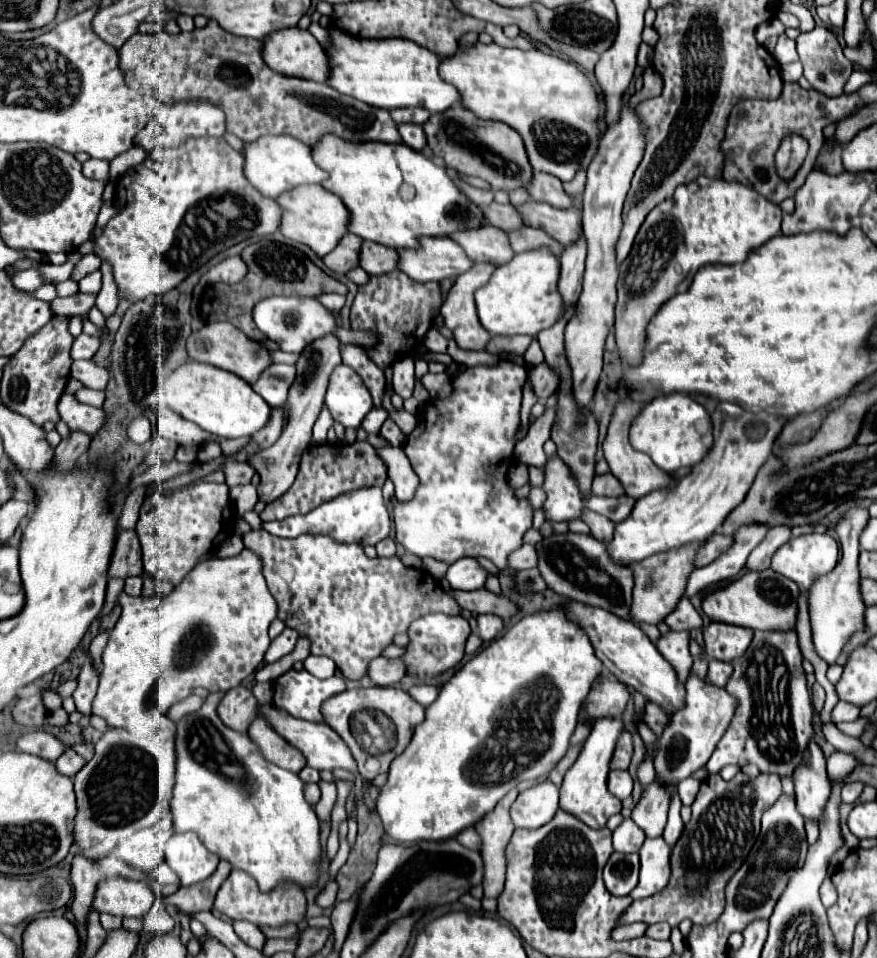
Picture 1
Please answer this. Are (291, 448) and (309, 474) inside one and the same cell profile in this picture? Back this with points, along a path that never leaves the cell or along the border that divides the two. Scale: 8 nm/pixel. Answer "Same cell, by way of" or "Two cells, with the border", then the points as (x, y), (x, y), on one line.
Two cells, with the border (266, 504), (275, 501), (292, 487), (299, 471), (301, 456), (311, 446)

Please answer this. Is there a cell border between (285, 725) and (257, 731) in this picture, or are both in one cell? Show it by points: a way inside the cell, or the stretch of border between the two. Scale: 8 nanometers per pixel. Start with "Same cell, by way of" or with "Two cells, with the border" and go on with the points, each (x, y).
Two cells, with the border (260, 713), (264, 714), (265, 718), (268, 718), (272, 727), (275, 727), (275, 730), (282, 737), (285, 737), (294, 747), (300, 749)

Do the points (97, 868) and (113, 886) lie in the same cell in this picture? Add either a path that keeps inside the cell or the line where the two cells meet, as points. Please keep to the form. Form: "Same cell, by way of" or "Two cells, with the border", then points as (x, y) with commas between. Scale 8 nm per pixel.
Two cells, with the border (93, 908), (93, 896), (98, 883), (102, 879), (119, 875), (120, 877), (148, 881)

